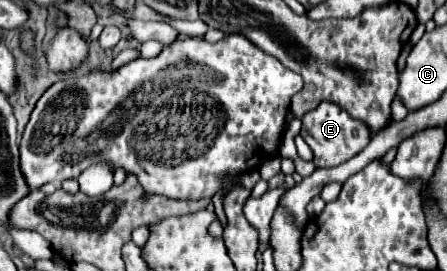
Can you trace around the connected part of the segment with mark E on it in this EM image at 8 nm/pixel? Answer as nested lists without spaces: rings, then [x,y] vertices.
[[[322,101],[316,109],[306,113],[306,117],[302,117],[300,135],[314,151],[316,167],[336,167],[348,159],[352,159],[354,155],[358,155],[370,143],[370,129],[366,129],[366,125],[362,125],[360,121],[350,119],[344,109],[340,109],[338,105],[334,105],[330,101]]]

